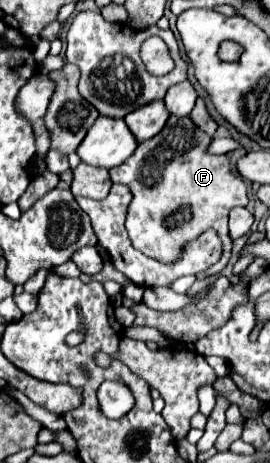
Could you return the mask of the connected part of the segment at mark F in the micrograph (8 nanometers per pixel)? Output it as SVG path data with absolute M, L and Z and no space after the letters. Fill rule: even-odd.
M170 117L166 127L152 139L140 143L136 151L118 167L110 169L112 183L122 183L132 191L132 203L128 207L126 229L132 239L132 245L148 257L154 257L162 263L178 261L184 245L198 239L204 231L214 229L222 241L222 259L214 263L208 271L196 275L204 279L206 275L220 273L230 259L230 235L228 235L228 211L236 205L248 203L248 189L242 177L234 173L234 167L224 155L208 155L206 147L210 137L202 133L190 117L178 119ZM190 205L192 221L184 223L178 229L166 229L164 219L176 209Z

